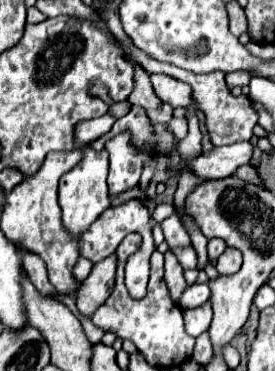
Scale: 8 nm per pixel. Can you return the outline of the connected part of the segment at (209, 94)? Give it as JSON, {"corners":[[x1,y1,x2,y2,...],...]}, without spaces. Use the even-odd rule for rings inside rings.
{"corners":[[123,46,125,50,125,56,129,58,131,54,131,60,139,62,149,74,169,74,177,80,183,80,187,84,191,84,193,88,193,100,199,104,199,108,205,112,205,118,207,118,207,130,209,130,209,136,211,136,211,142,213,146,225,146,225,144,233,144,233,142,241,142,241,140,251,140,253,136,253,126,257,124,259,120,259,112,253,108,253,100,245,94,241,96,233,96,231,90,227,88,225,84,225,74,223,72,209,72,209,74,193,74,193,72,187,72,183,68,177,68,177,66,171,66,167,62,159,62,159,60,153,60,149,58,145,52,141,52,139,48,133,48,129,50,127,46]]}

